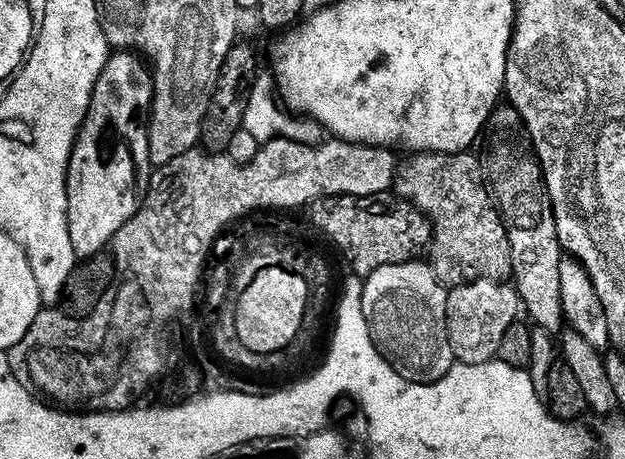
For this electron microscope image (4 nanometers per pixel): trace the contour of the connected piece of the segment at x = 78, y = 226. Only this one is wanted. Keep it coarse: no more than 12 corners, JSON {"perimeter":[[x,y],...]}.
{"perimeter":[[114,53],[66,174],[68,237],[101,255],[150,190],[151,68]]}

